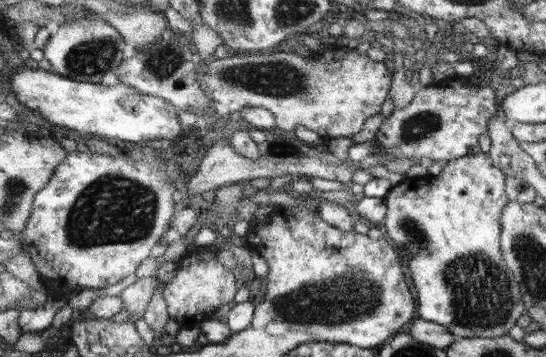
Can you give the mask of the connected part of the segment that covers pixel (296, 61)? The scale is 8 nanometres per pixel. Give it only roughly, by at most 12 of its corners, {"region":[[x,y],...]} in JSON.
{"region":[[356,48],[197,62],[229,113],[352,137],[382,111],[394,71]]}

